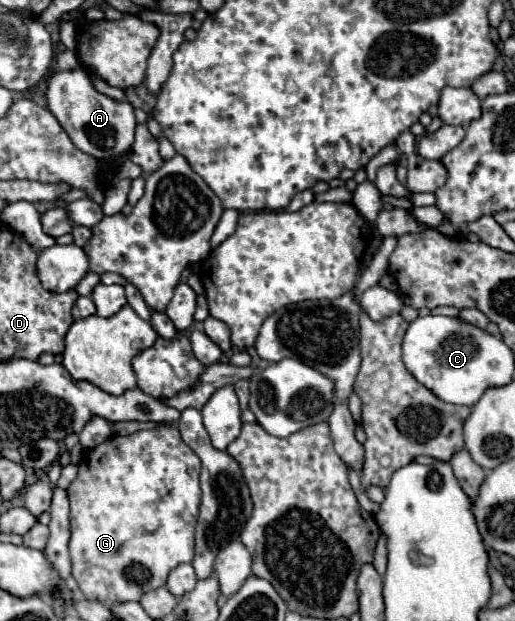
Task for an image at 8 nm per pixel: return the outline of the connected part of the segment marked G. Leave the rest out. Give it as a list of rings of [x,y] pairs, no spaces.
[[[172,425],[142,429],[142,431],[124,435],[124,437],[114,435],[84,455],[84,459],[80,463],[78,477],[68,487],[68,497],[70,497],[70,543],[68,543],[68,549],[70,549],[70,557],[72,557],[72,575],[78,581],[80,591],[86,599],[98,599],[106,605],[122,603],[122,601],[140,601],[140,597],[144,593],[166,585],[166,577],[174,567],[178,567],[180,563],[192,561],[192,557],[194,557],[194,527],[196,527],[198,507],[200,507],[200,497],[202,497],[198,475],[200,475],[198,455],[182,441],[178,429]]]

